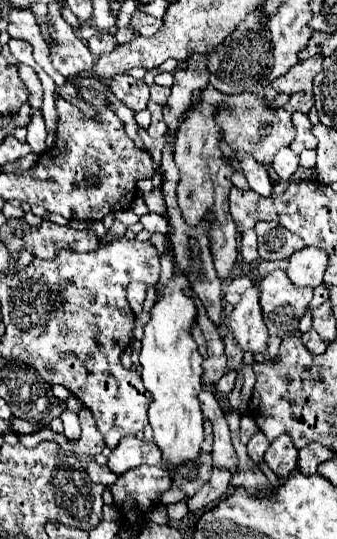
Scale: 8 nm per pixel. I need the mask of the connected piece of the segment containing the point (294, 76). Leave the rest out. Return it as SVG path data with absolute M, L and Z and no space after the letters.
M313 56L311 60L305 60L305 62L295 64L285 76L275 78L271 82L271 86L279 94L287 94L287 96L293 96L297 92L309 94L311 88L313 88L313 78L315 78L315 74L319 70L321 70L321 60L317 56Z

